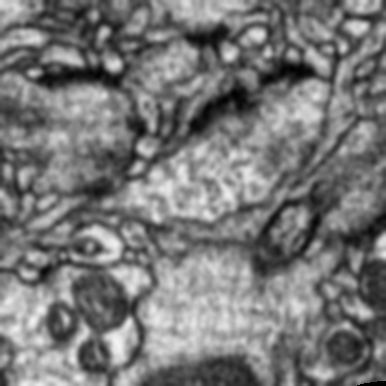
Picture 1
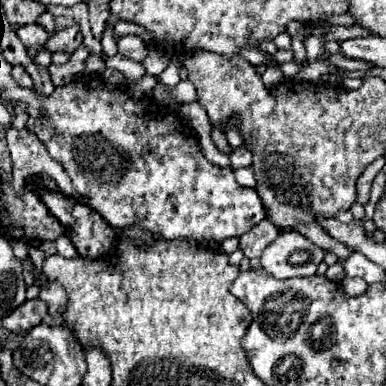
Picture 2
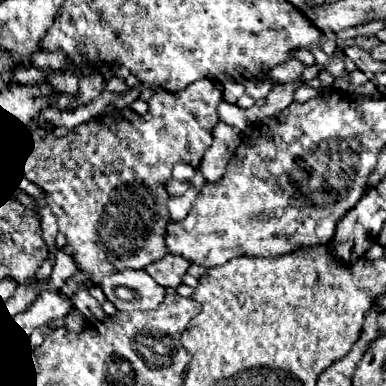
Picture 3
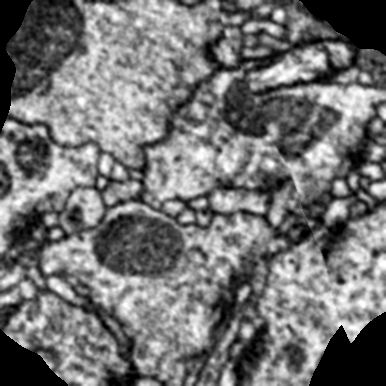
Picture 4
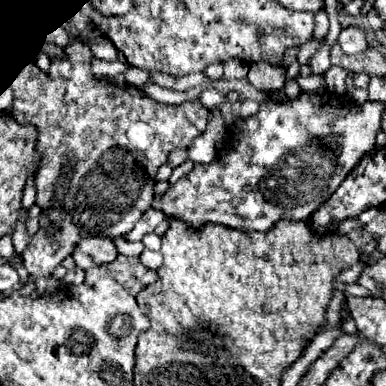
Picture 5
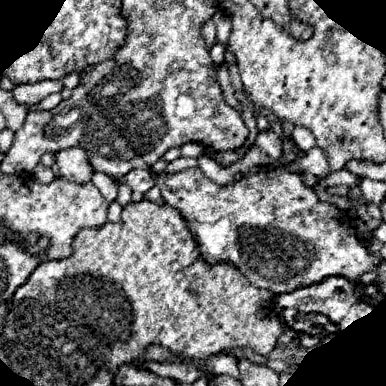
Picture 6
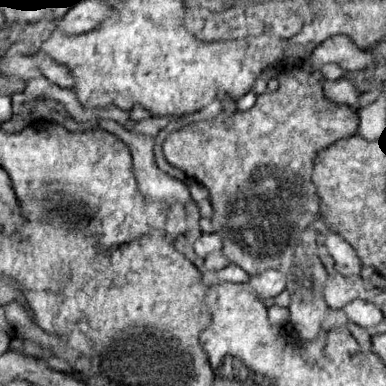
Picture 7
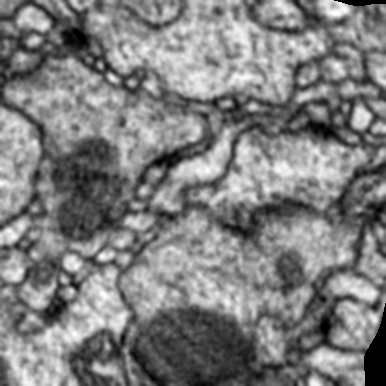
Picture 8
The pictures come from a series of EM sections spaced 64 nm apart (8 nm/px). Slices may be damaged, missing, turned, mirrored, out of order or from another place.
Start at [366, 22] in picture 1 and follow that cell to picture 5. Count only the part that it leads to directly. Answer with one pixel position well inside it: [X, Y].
[351, 40]

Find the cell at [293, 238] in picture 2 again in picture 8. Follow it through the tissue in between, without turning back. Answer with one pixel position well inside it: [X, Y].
[70, 261]

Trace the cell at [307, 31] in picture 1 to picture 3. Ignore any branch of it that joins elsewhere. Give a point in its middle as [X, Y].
[358, 59]

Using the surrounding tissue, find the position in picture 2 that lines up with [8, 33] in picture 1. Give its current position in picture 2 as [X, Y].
[378, 44]

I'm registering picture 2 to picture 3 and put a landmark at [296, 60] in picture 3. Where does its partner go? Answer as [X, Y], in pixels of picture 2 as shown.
[122, 37]

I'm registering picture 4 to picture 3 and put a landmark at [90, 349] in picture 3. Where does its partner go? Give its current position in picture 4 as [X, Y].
[3, 219]

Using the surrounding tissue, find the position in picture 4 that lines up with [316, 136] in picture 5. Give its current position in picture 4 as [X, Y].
[317, 139]

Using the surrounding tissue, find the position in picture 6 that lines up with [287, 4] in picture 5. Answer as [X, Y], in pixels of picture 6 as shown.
[385, 128]

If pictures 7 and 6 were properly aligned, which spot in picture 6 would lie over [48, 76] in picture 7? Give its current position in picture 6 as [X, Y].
[373, 178]

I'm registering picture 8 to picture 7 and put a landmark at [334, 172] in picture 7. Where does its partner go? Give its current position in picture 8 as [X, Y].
[19, 145]

